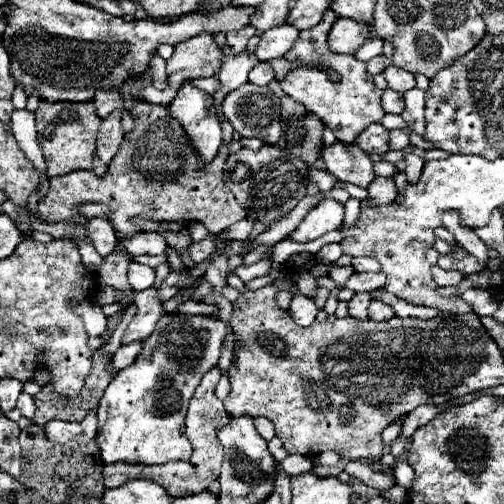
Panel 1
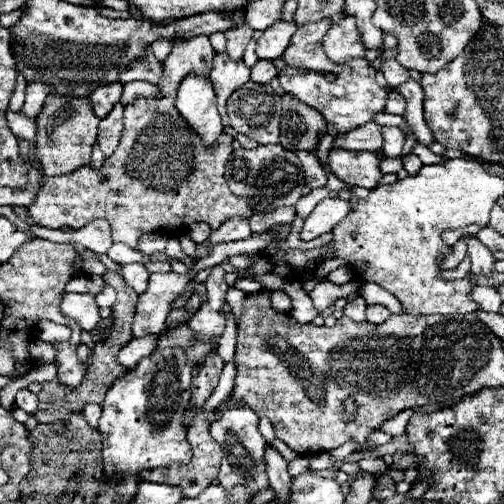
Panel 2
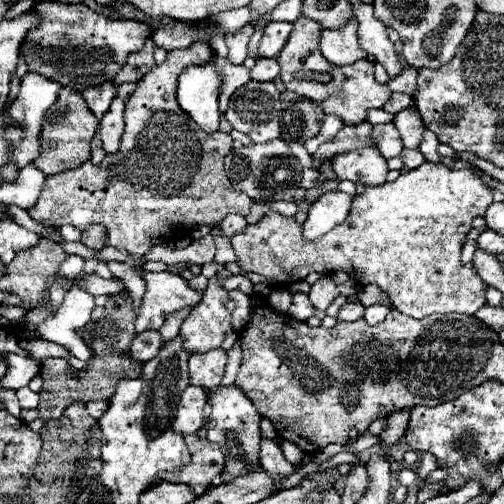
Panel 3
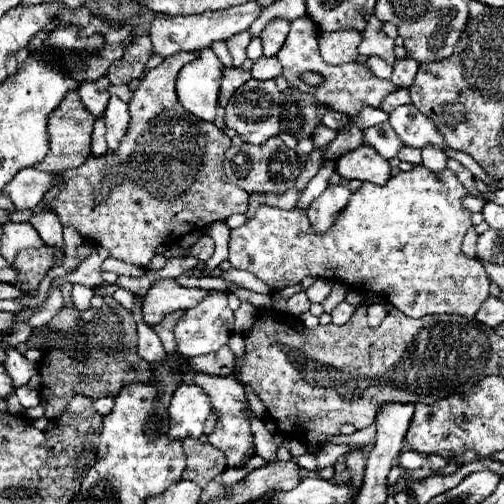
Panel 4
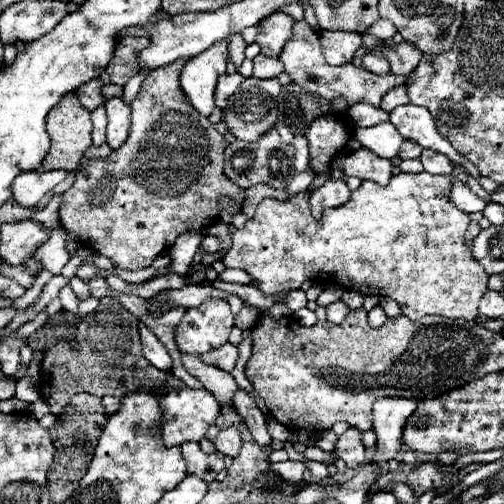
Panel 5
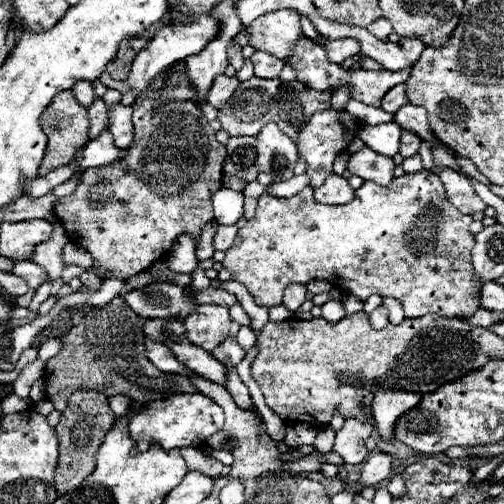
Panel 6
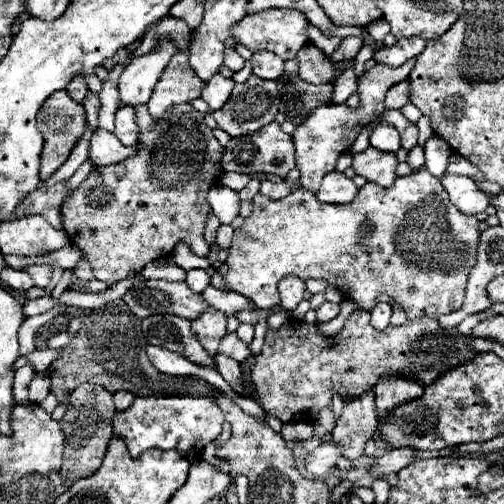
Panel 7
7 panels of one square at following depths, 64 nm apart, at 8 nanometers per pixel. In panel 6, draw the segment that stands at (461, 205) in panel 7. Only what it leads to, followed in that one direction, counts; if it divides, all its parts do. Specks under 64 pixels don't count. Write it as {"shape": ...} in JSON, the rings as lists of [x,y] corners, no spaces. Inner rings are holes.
{"shape":[[[442,168],[438,170],[438,176],[440,180],[444,182],[444,188],[446,188],[446,194],[448,194],[448,200],[464,214],[472,214],[472,212],[478,212],[478,210],[484,210],[486,204],[482,202],[482,198],[474,192],[472,188],[472,182],[462,176],[460,172],[452,170],[452,168]]]}

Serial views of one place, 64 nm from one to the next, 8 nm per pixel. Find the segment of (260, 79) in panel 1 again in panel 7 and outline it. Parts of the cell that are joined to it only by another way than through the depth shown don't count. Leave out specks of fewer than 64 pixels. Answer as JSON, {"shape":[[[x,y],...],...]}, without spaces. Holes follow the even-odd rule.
{"shape":[[[268,50],[256,52],[250,58],[250,62],[252,62],[254,74],[260,76],[260,78],[274,80],[274,78],[280,78],[282,72],[284,72],[284,60],[280,56],[276,56],[274,52],[268,52]]]}

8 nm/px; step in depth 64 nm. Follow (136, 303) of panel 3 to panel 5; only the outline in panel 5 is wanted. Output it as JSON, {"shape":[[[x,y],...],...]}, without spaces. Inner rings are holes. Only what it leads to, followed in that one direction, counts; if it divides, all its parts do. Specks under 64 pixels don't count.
{"shape":[[[140,324],[140,338],[144,344],[144,356],[160,370],[172,370],[172,356],[168,354],[166,346],[144,326]]]}

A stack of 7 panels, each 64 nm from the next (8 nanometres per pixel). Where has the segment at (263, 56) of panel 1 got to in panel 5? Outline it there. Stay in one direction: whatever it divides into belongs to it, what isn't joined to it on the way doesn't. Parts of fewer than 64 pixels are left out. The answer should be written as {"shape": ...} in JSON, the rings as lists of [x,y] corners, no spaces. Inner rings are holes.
{"shape":[[[274,12],[258,22],[258,36],[256,44],[260,44],[262,54],[266,56],[280,56],[286,42],[292,38],[294,18],[284,12]]]}

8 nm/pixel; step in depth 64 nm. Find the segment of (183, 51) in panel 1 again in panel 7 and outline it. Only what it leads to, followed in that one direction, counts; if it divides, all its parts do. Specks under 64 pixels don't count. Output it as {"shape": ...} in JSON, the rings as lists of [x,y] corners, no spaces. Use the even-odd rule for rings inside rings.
{"shape":[[[190,104],[172,108],[164,120],[152,120],[144,106],[136,110],[136,120],[140,126],[136,156],[112,166],[92,168],[88,178],[62,204],[64,230],[90,262],[96,280],[118,282],[126,278],[128,272],[140,272],[148,262],[170,254],[180,242],[188,244],[196,256],[208,256],[210,252],[210,246],[204,240],[206,216],[210,212],[206,194],[216,184],[214,164],[222,158],[224,148],[206,126],[204,116]]]}

